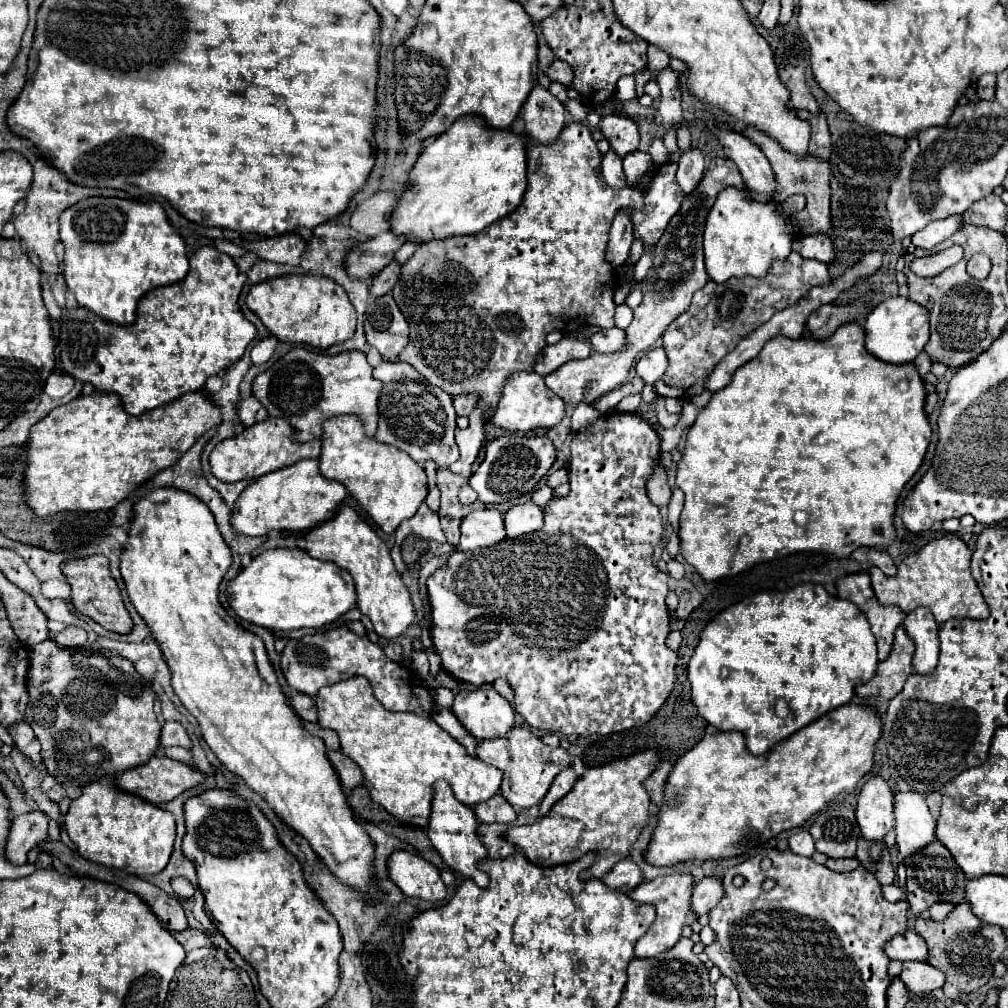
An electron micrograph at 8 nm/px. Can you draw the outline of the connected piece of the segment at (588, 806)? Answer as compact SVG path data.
M646 750L610 764L588 768L582 778L578 778L572 792L568 792L564 800L558 800L548 816L542 816L528 826L508 828L502 836L506 836L510 844L522 848L532 864L544 868L568 864L594 852L596 860L592 864L592 878L600 878L616 862L626 858L640 830L646 826L650 796L642 782L656 770L658 762L658 752Z

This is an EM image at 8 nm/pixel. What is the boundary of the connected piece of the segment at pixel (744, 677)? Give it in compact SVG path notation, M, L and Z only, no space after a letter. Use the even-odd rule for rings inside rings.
M805 583L786 592L754 594L720 612L704 628L686 672L698 714L718 730L742 732L746 748L760 756L820 716L848 704L854 688L872 680L876 668L876 638L860 608L848 600L830 596L820 584ZM780 698L788 704L786 718L778 718L774 710Z

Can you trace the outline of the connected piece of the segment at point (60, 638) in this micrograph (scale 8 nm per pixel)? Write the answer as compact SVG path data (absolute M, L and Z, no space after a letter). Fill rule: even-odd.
M66 626L62 632L54 636L54 640L56 640L56 646L60 648L76 648L86 642L86 632L78 626Z

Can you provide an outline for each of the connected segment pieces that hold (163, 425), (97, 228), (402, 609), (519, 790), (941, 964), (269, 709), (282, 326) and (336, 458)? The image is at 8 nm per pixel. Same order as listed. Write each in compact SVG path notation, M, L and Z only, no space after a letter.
M204 392L184 394L182 398L148 410L140 416L124 412L116 394L90 394L54 408L46 418L30 428L26 442L28 468L24 472L24 500L36 516L52 516L58 512L96 512L112 510L120 500L128 498L132 490L148 482L162 468L172 466L206 430L220 424L220 408L214 406Z
M84 198L60 214L60 240L64 244L64 278L76 294L80 306L100 318L128 326L136 318L138 300L152 288L184 280L188 274L186 242L170 226L164 208L158 202L134 202L122 198Z
M340 506L338 514L332 520L318 524L306 534L306 552L318 560L334 562L336 566L352 574L356 586L356 608L372 620L374 632L378 636L394 640L412 624L412 598L394 568L388 546L350 506Z
M512 728L508 736L494 738L494 740L482 740L476 746L476 756L484 760L486 764L496 766L502 770L504 780L500 784L500 794L518 808L530 808L542 802L546 796L552 780L562 768L570 766L570 756L564 748L550 748L546 746L538 736L534 736L526 728Z
M958 904L946 920L930 920L930 918L916 918L914 932L922 936L928 944L928 958L926 962L934 968L940 968L946 976L944 982L944 994L948 998L958 998L958 994L972 994L974 990L982 988L992 978L992 968L1000 960L1000 954L1006 946L1006 936L1002 934L1002 928L996 928L992 924L984 924L980 918L976 918L970 910L970 906Z
M156 488L134 504L128 542L120 554L120 574L130 602L150 628L152 638L158 642L170 666L174 692L198 720L206 744L218 760L258 792L286 824L304 836L338 880L372 896L372 892L376 892L372 878L374 848L364 826L354 818L346 802L338 776L326 758L324 742L306 732L302 720L286 704L264 642L238 626L218 602L218 588L230 564L230 548L222 540L210 508L202 500L178 488Z
M288 274L258 282L250 288L246 306L280 342L308 344L312 348L326 350L338 342L352 338L356 330L356 310L350 304L344 288L324 276Z
M352 414L334 416L332 420L324 422L318 466L324 478L344 484L386 534L394 534L402 520L412 518L428 494L426 472L422 464L408 458L406 452L396 446L366 438L360 418Z

